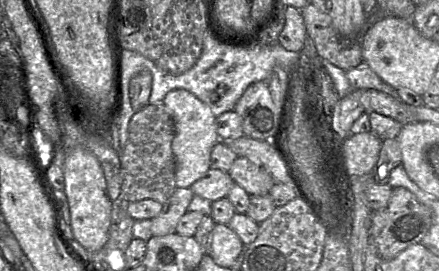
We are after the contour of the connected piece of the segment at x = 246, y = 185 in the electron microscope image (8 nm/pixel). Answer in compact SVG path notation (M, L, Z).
M237 157L227 173L249 195L266 196L276 184L265 170L244 157Z

